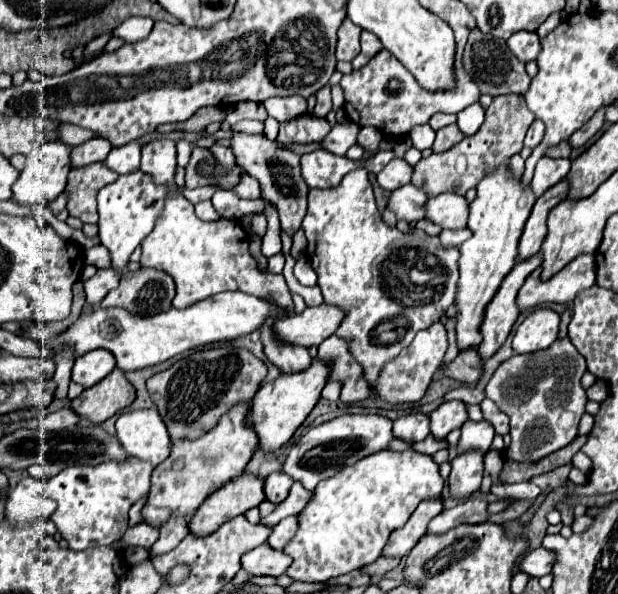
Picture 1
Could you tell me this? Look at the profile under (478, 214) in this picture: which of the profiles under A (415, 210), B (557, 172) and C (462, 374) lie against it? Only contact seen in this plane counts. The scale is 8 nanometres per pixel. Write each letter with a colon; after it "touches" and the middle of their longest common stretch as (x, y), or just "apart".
A: apart
B: touches (532, 191)
C: touches (467, 347)

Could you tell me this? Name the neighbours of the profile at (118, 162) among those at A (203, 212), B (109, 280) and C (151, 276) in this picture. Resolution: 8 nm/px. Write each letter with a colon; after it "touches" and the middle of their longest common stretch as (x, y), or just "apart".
A: apart
B: apart
C: apart

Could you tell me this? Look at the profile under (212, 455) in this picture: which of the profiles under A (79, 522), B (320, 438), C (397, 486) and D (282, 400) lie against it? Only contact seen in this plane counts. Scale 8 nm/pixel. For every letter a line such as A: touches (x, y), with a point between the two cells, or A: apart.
A: touches (150, 480)
B: apart
C: apart
D: touches (250, 427)

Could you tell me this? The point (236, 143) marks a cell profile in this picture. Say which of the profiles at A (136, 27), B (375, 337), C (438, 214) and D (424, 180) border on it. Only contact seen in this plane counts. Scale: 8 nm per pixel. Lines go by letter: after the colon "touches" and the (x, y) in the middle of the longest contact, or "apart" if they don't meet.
A: apart
B: touches (306, 207)
C: apart
D: apart

